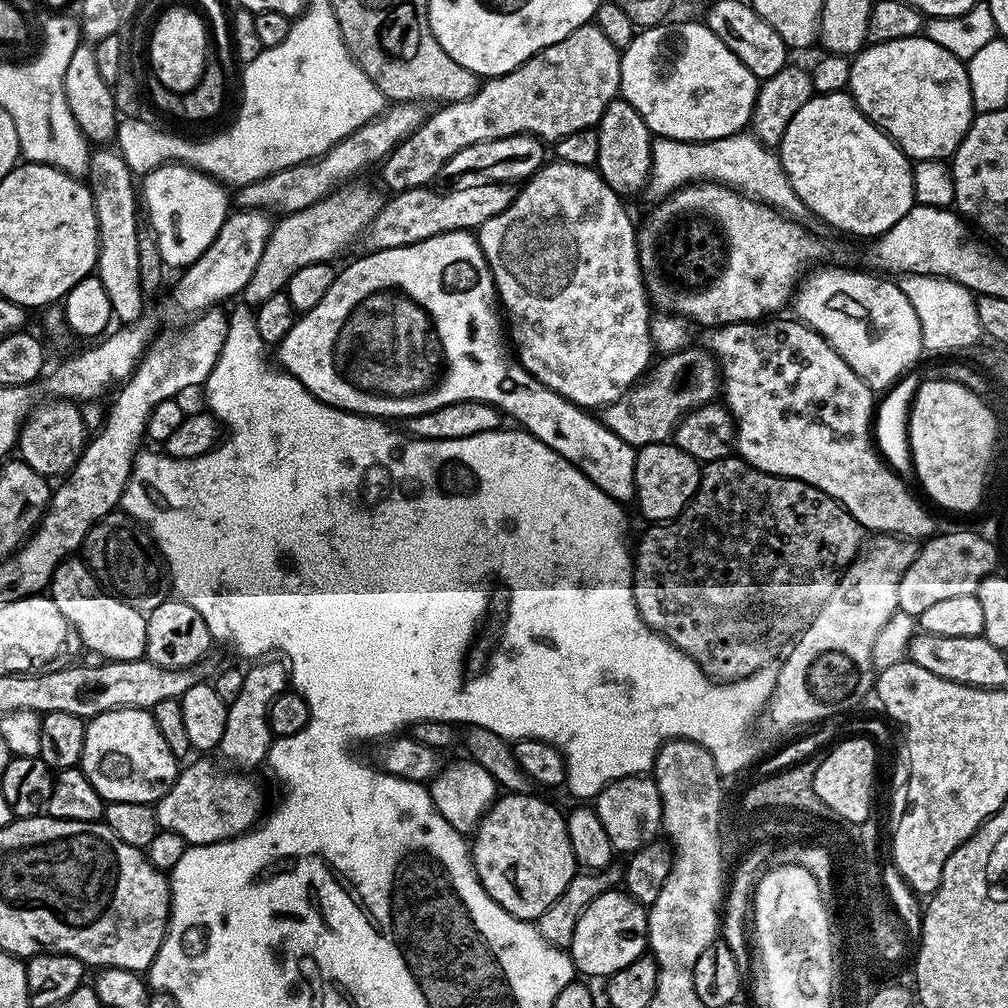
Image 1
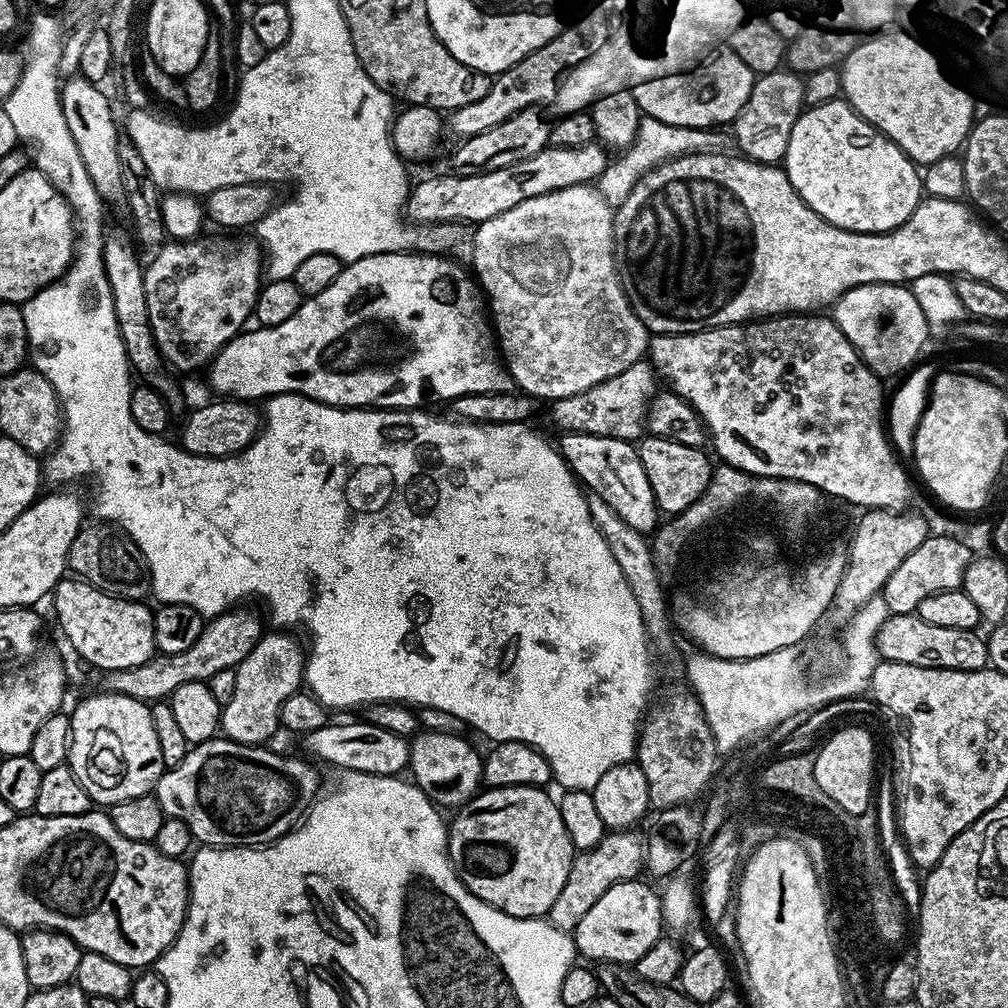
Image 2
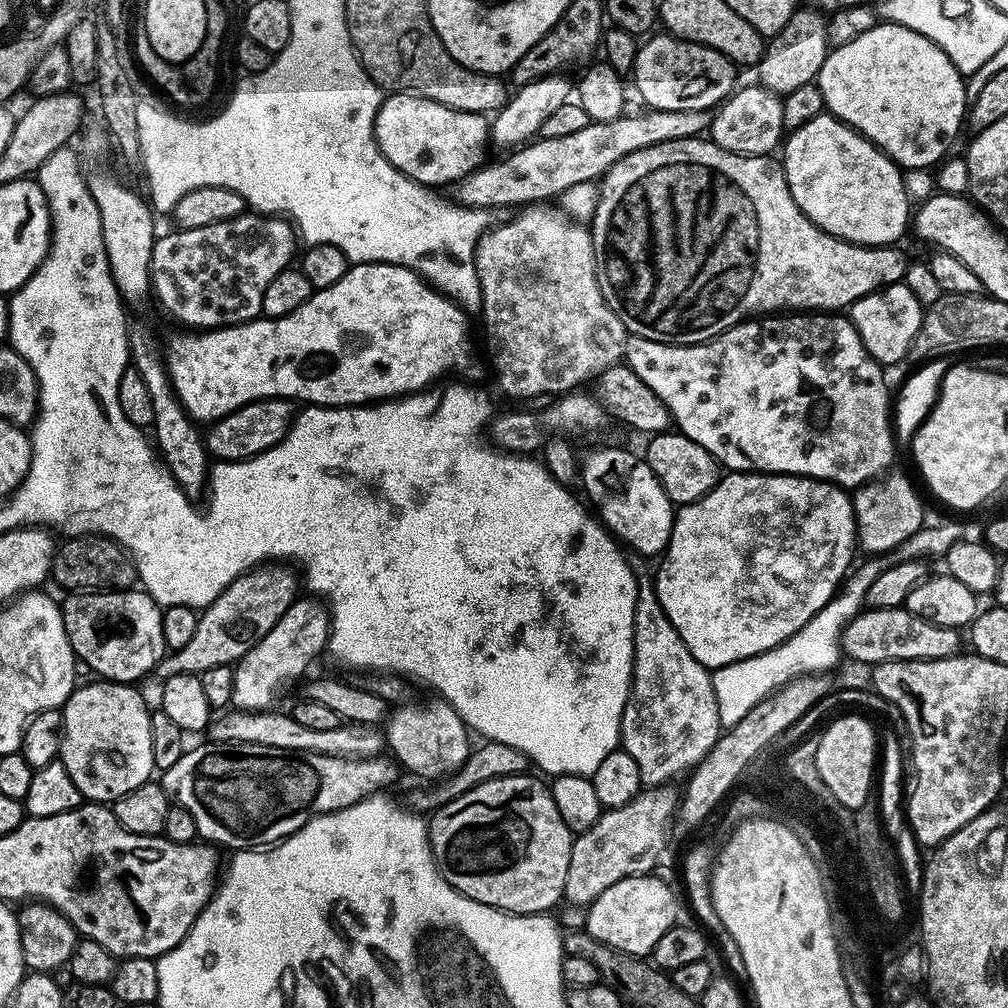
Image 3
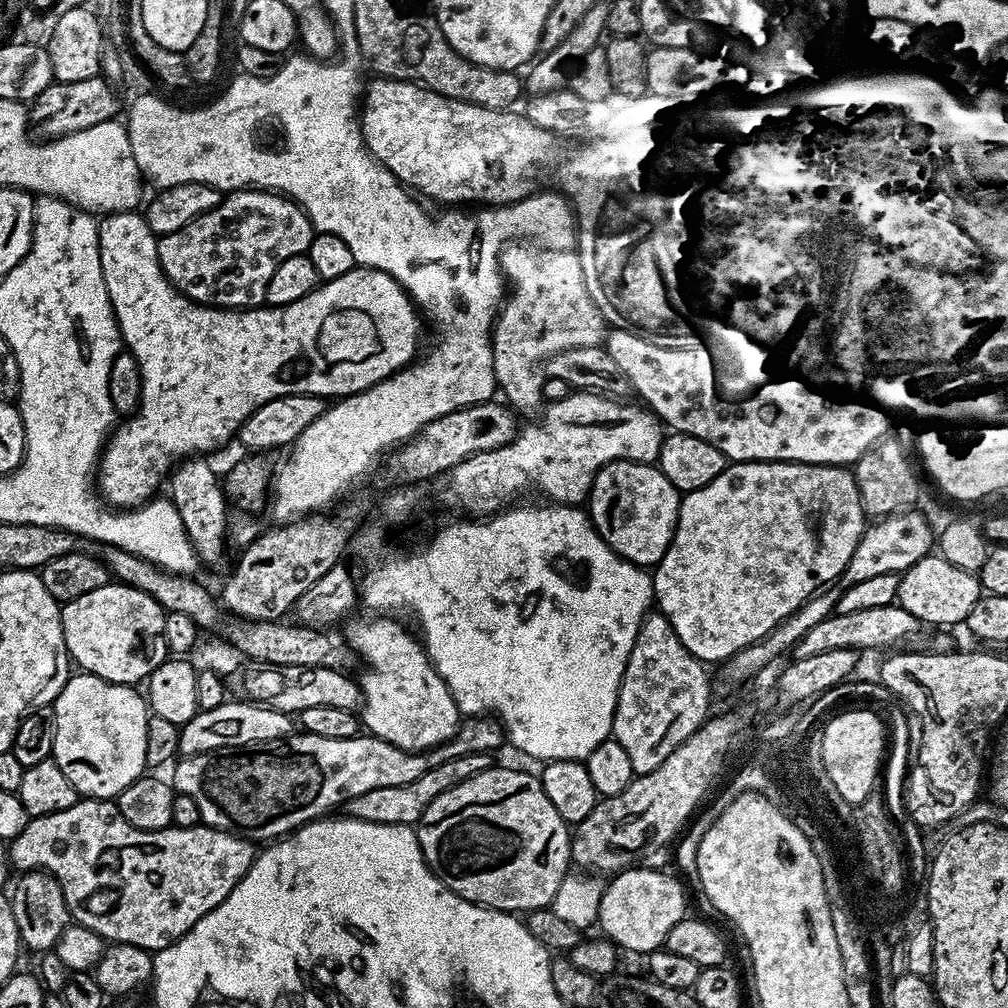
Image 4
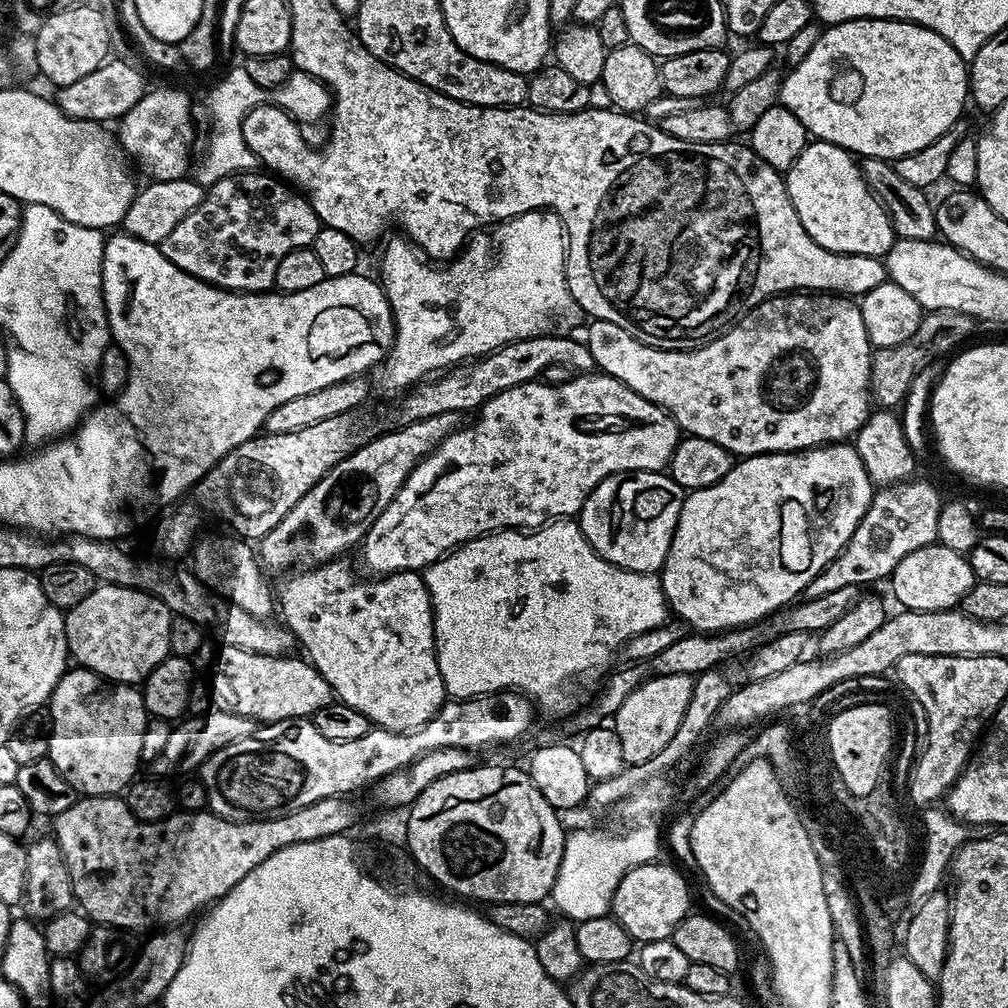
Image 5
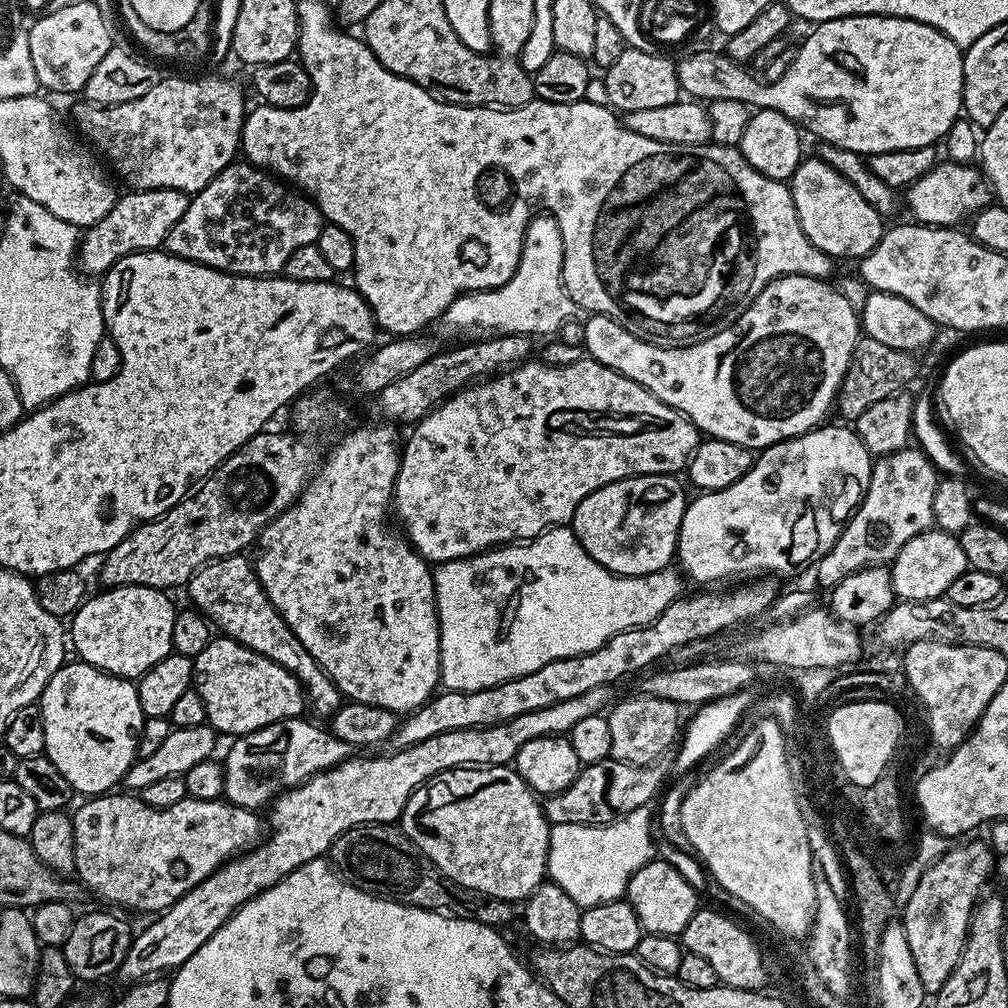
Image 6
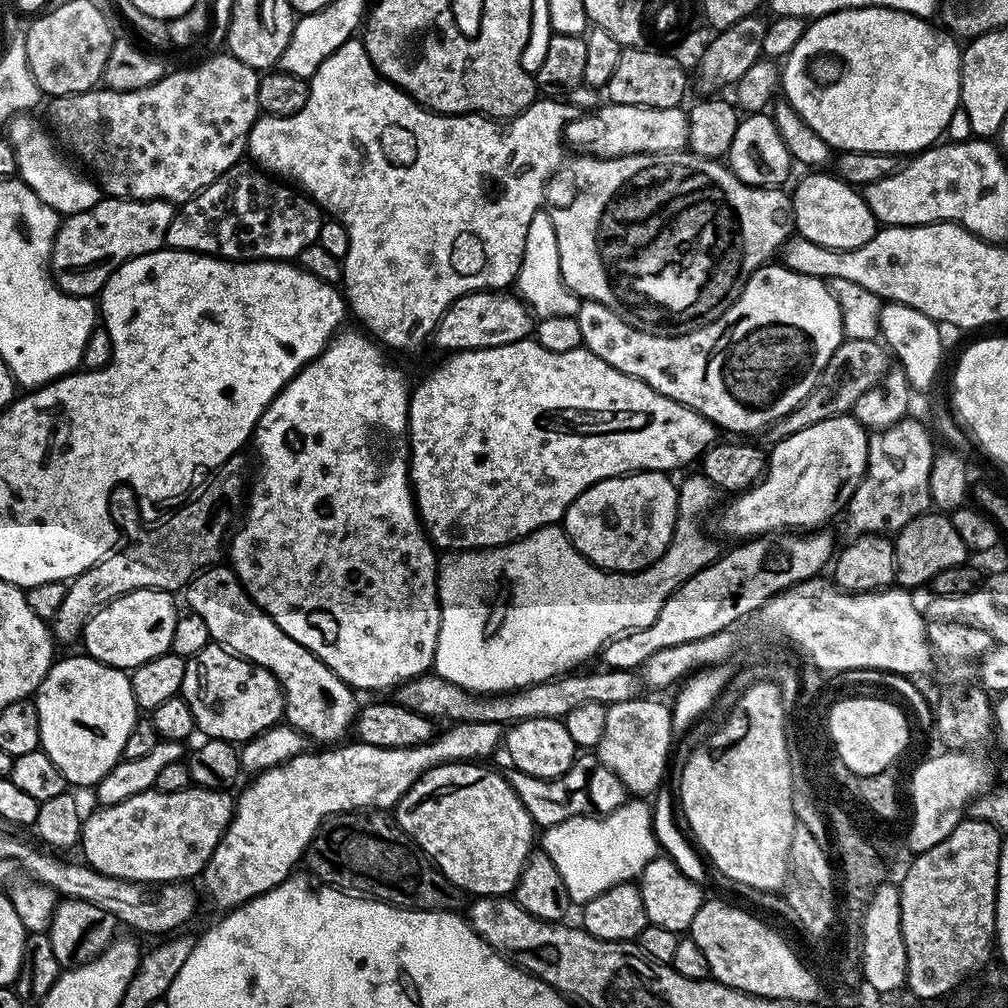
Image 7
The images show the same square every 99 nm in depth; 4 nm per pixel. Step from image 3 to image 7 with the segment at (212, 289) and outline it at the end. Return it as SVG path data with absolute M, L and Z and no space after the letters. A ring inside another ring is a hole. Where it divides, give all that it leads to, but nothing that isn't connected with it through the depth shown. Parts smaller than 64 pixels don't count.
M241 162L226 170L213 184L176 208L176 217L170 222L170 230L166 230L167 247L177 248L179 252L203 252L205 256L219 256L221 260L292 262L306 246L316 243L322 223L320 205L311 196L247 163Z

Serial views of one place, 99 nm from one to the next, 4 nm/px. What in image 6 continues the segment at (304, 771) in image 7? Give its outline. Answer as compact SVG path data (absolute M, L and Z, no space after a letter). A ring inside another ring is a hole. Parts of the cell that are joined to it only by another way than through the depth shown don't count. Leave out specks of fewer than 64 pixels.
M594 686L594 690L586 690L586 694L578 694L578 698L570 698L566 702L558 702L542 710L530 710L530 714L518 714L518 718L510 718L508 724L434 734L434 738L426 738L426 742L418 742L409 748L396 748L389 756L356 754L340 764L335 764L333 768L327 768L324 772L310 777L305 784L280 793L270 805L272 833L269 834L268 841L266 836L263 842L228 860L221 868L214 870L214 874L210 874L202 882L198 882L198 886L194 886L182 898L178 898L163 914L157 915L153 919L156 920L153 924L146 925L141 932L137 931L132 937L132 945L126 958L118 964L121 982L124 986L131 986L141 980L156 978L182 967L247 900L253 900L255 896L262 894L294 870L298 870L298 866L321 859L331 849L333 842L346 830L359 824L395 825L404 813L406 802L415 788L425 784L438 773L448 772L452 768L493 768L511 765L518 750L526 746L526 742L534 742L534 738L553 734L567 734L572 731L573 726L582 722L582 718L601 715L613 703L612 692L613 689L609 686Z

